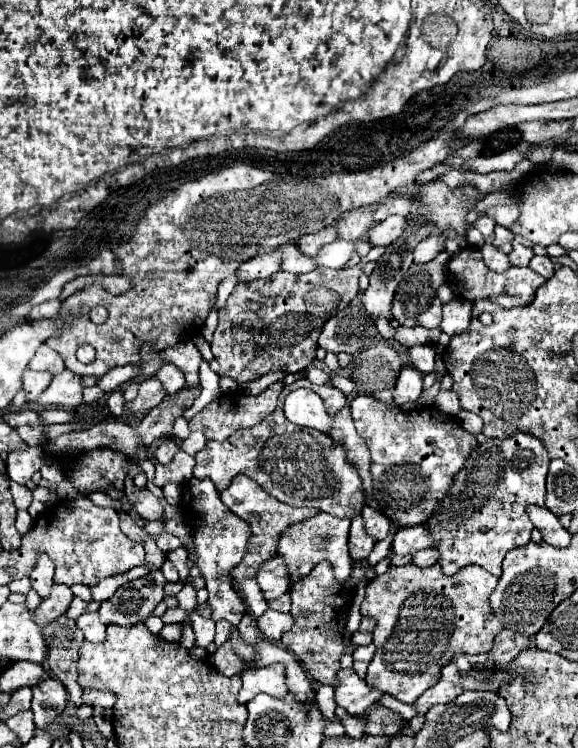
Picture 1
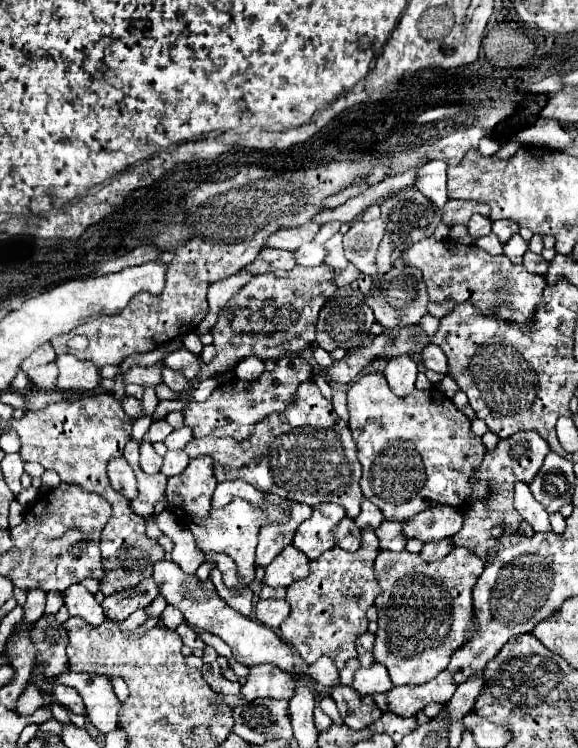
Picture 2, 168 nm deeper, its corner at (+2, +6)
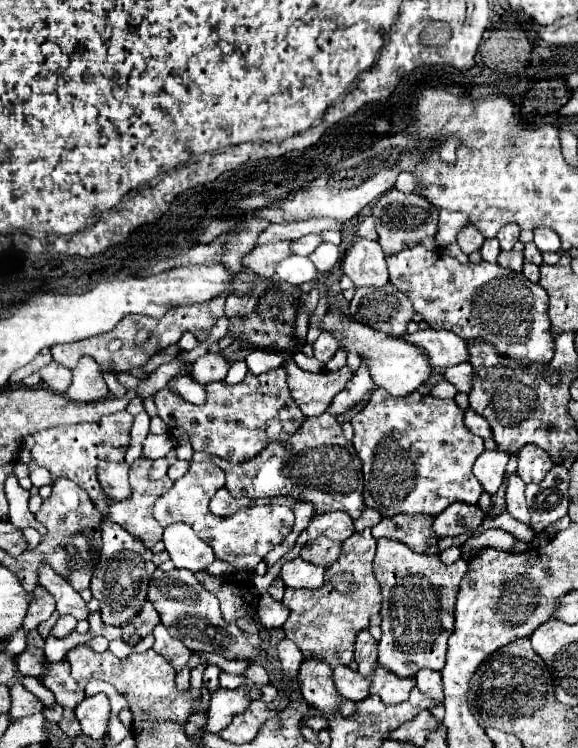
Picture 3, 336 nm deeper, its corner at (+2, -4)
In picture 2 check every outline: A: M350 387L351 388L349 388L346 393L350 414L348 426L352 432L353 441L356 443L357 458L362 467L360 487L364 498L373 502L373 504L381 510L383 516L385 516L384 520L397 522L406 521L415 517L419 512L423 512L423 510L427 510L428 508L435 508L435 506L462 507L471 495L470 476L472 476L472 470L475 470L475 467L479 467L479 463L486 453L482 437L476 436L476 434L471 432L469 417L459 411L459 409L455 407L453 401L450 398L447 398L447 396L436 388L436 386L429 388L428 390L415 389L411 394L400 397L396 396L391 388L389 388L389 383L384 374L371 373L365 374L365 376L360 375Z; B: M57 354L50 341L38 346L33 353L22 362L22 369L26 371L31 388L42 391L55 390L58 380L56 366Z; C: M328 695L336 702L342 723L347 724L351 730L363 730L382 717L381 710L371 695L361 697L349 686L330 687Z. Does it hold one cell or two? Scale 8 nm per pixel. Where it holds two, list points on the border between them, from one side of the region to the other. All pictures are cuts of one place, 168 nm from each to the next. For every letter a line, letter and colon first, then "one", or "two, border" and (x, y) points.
A: one
B: two, border (55, 361), (31, 366), (25, 370)
C: one

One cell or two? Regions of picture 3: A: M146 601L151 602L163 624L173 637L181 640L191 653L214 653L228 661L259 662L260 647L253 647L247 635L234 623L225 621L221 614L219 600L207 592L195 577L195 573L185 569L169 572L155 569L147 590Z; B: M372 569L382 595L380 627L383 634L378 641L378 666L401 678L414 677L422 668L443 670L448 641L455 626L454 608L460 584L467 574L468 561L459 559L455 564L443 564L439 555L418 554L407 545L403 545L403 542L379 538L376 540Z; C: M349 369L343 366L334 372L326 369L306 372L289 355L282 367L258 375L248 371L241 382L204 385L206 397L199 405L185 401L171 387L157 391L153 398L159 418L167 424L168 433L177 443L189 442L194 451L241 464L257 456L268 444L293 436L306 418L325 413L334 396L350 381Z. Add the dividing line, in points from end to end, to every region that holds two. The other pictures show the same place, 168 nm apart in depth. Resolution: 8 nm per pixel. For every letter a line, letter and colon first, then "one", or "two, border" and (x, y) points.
A: one
B: one
C: two, border (282, 366), (286, 374), (286, 384), (290, 398), (306, 417)

